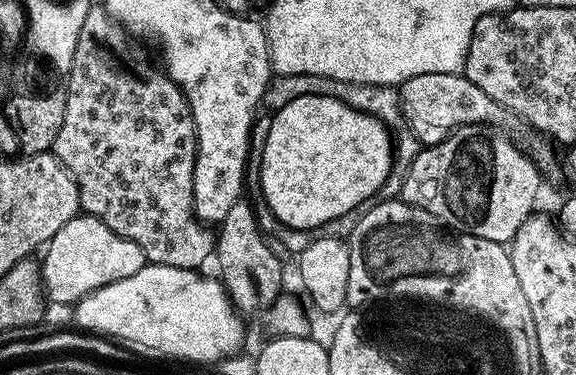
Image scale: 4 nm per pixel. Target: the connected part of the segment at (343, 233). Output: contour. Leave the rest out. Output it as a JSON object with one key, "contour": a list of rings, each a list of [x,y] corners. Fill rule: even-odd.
{"contour":[[[403,123],[396,125],[393,129],[395,134],[394,138],[394,168],[389,172],[388,178],[385,179],[384,186],[386,188],[386,196],[382,196],[381,192],[377,192],[373,196],[366,198],[363,202],[360,202],[360,205],[354,207],[352,211],[349,211],[347,214],[342,214],[338,218],[326,222],[324,226],[319,228],[309,228],[309,230],[296,230],[295,228],[289,228],[283,224],[278,223],[278,219],[272,214],[272,210],[266,201],[258,198],[253,201],[254,213],[258,219],[258,225],[262,228],[263,233],[267,237],[275,236],[280,238],[284,242],[285,246],[288,246],[288,249],[292,251],[293,254],[303,252],[308,246],[312,246],[312,242],[316,242],[320,238],[338,238],[338,239],[349,239],[352,230],[356,228],[356,223],[360,218],[368,214],[373,207],[382,205],[386,201],[397,199],[401,197],[405,179],[408,178],[408,173],[411,170],[411,166],[415,161],[418,153],[421,152],[422,145],[419,140],[416,138],[414,132],[406,130]]]}

